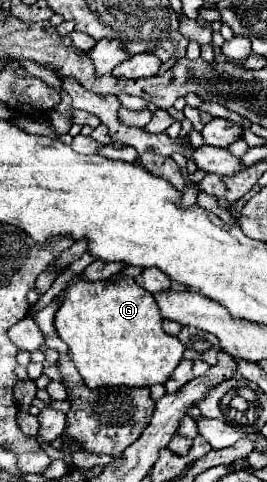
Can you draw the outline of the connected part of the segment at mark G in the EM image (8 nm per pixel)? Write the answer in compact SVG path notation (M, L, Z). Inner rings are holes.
M74 277L56 299L60 299L58 311L54 315L56 333L70 347L70 359L74 361L88 387L150 387L156 383L166 383L172 371L182 361L184 345L176 337L164 333L162 315L154 301L154 295L146 293L146 289L142 289L132 277L122 277L118 281L88 281L82 277Z

